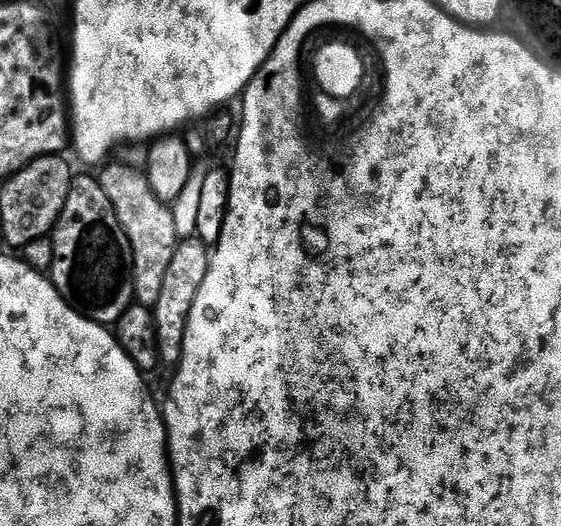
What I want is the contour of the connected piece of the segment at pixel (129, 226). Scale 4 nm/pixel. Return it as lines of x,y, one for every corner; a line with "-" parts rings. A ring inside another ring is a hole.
110,162
101,169
100,181
108,200
114,207
119,226
128,245
128,264
134,267
134,297
137,303
152,306
160,294
161,279
165,267
176,247
176,235
172,222
172,211
150,190
150,183
141,171
126,164

